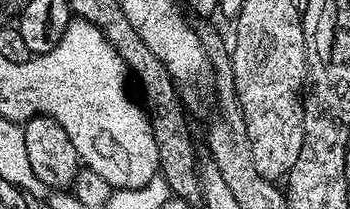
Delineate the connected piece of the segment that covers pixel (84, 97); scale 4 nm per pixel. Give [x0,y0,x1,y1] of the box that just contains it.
[42,25,155,190]

